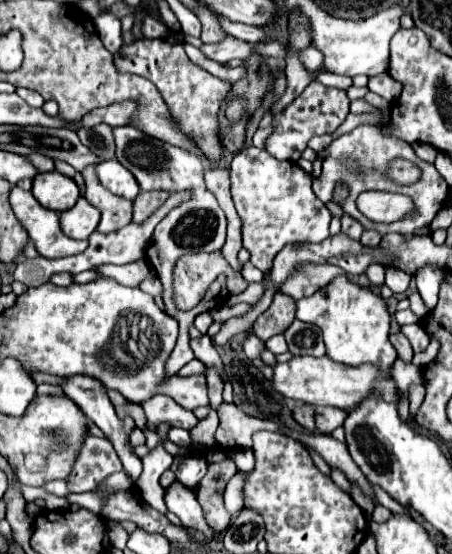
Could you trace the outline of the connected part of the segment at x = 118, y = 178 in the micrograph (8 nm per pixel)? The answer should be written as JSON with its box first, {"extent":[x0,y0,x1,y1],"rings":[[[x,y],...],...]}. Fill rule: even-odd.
{"extent":[96,159,140,199],"rings":[[[116,159],[98,163],[96,173],[98,173],[98,179],[102,181],[102,185],[106,189],[110,189],[114,195],[134,199],[140,193],[140,187],[138,187],[138,181],[134,179],[134,175],[126,167],[122,167]]]}

